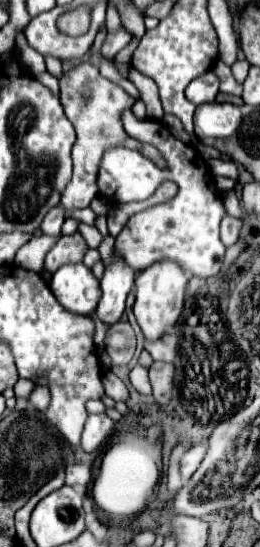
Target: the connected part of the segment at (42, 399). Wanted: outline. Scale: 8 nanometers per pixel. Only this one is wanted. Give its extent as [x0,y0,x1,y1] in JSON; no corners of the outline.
[29,386,51,412]

